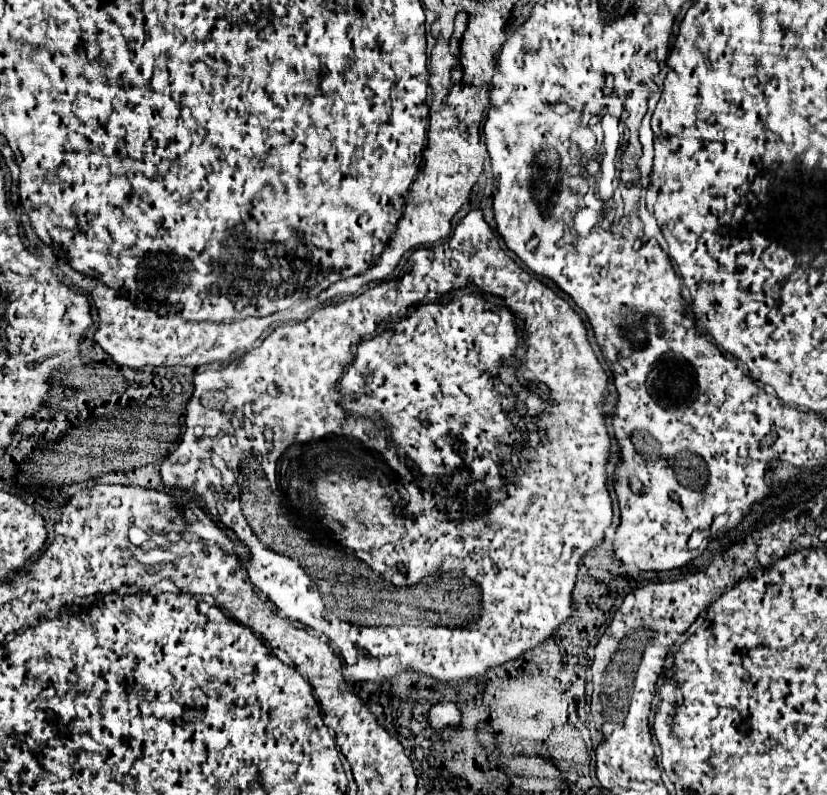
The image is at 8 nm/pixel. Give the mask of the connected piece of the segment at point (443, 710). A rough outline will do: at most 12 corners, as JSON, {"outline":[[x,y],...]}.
{"outline":[[439,702],[431,712],[431,726],[441,730],[461,720],[457,706]]}

